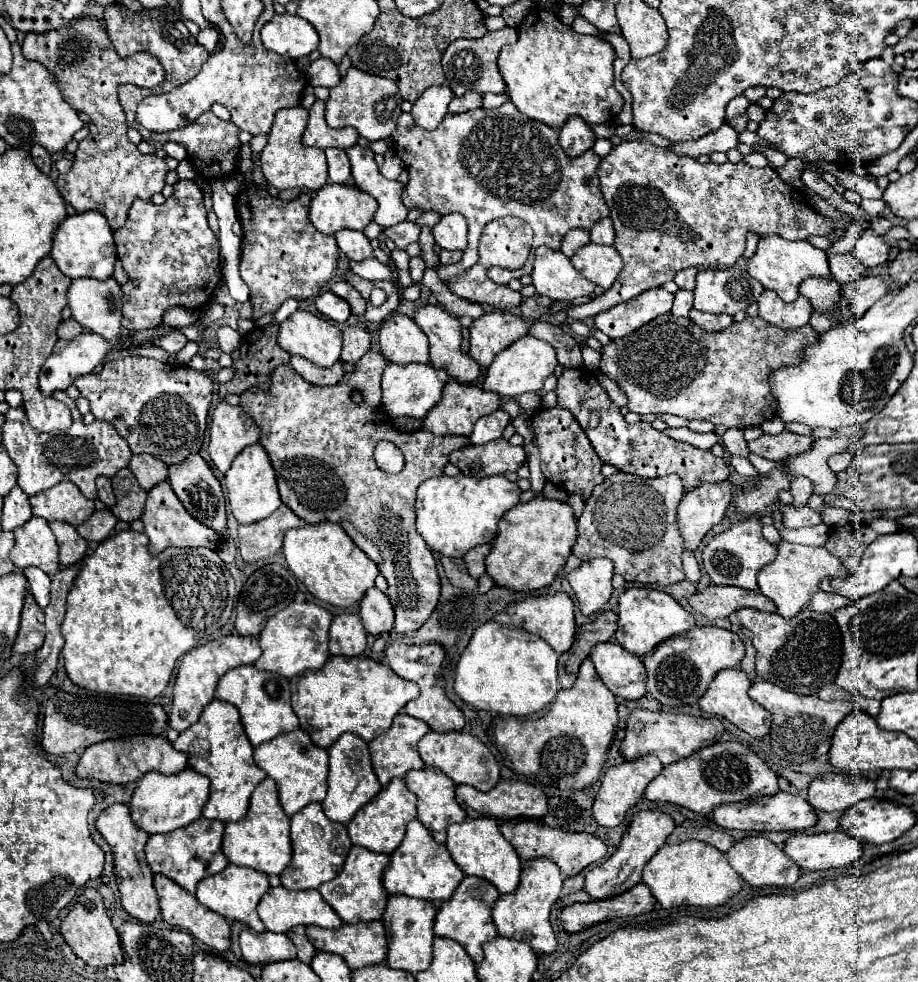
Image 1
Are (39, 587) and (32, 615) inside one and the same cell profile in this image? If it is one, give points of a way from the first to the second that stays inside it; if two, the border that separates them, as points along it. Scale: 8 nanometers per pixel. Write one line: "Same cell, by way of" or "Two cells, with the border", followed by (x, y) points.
Two cells, with the border (29, 592), (34, 596), (36, 603), (44, 610)

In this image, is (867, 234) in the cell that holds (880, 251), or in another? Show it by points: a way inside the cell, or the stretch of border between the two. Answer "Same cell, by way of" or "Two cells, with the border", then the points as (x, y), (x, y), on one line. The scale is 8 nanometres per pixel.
Same cell, by way of (872, 243)

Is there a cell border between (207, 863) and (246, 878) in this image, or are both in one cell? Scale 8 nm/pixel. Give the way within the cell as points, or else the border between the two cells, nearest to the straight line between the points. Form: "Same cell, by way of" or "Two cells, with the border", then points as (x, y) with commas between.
Two cells, with the border (195, 895), (200, 881), (212, 877), (216, 873), (221, 873), (229, 864)

